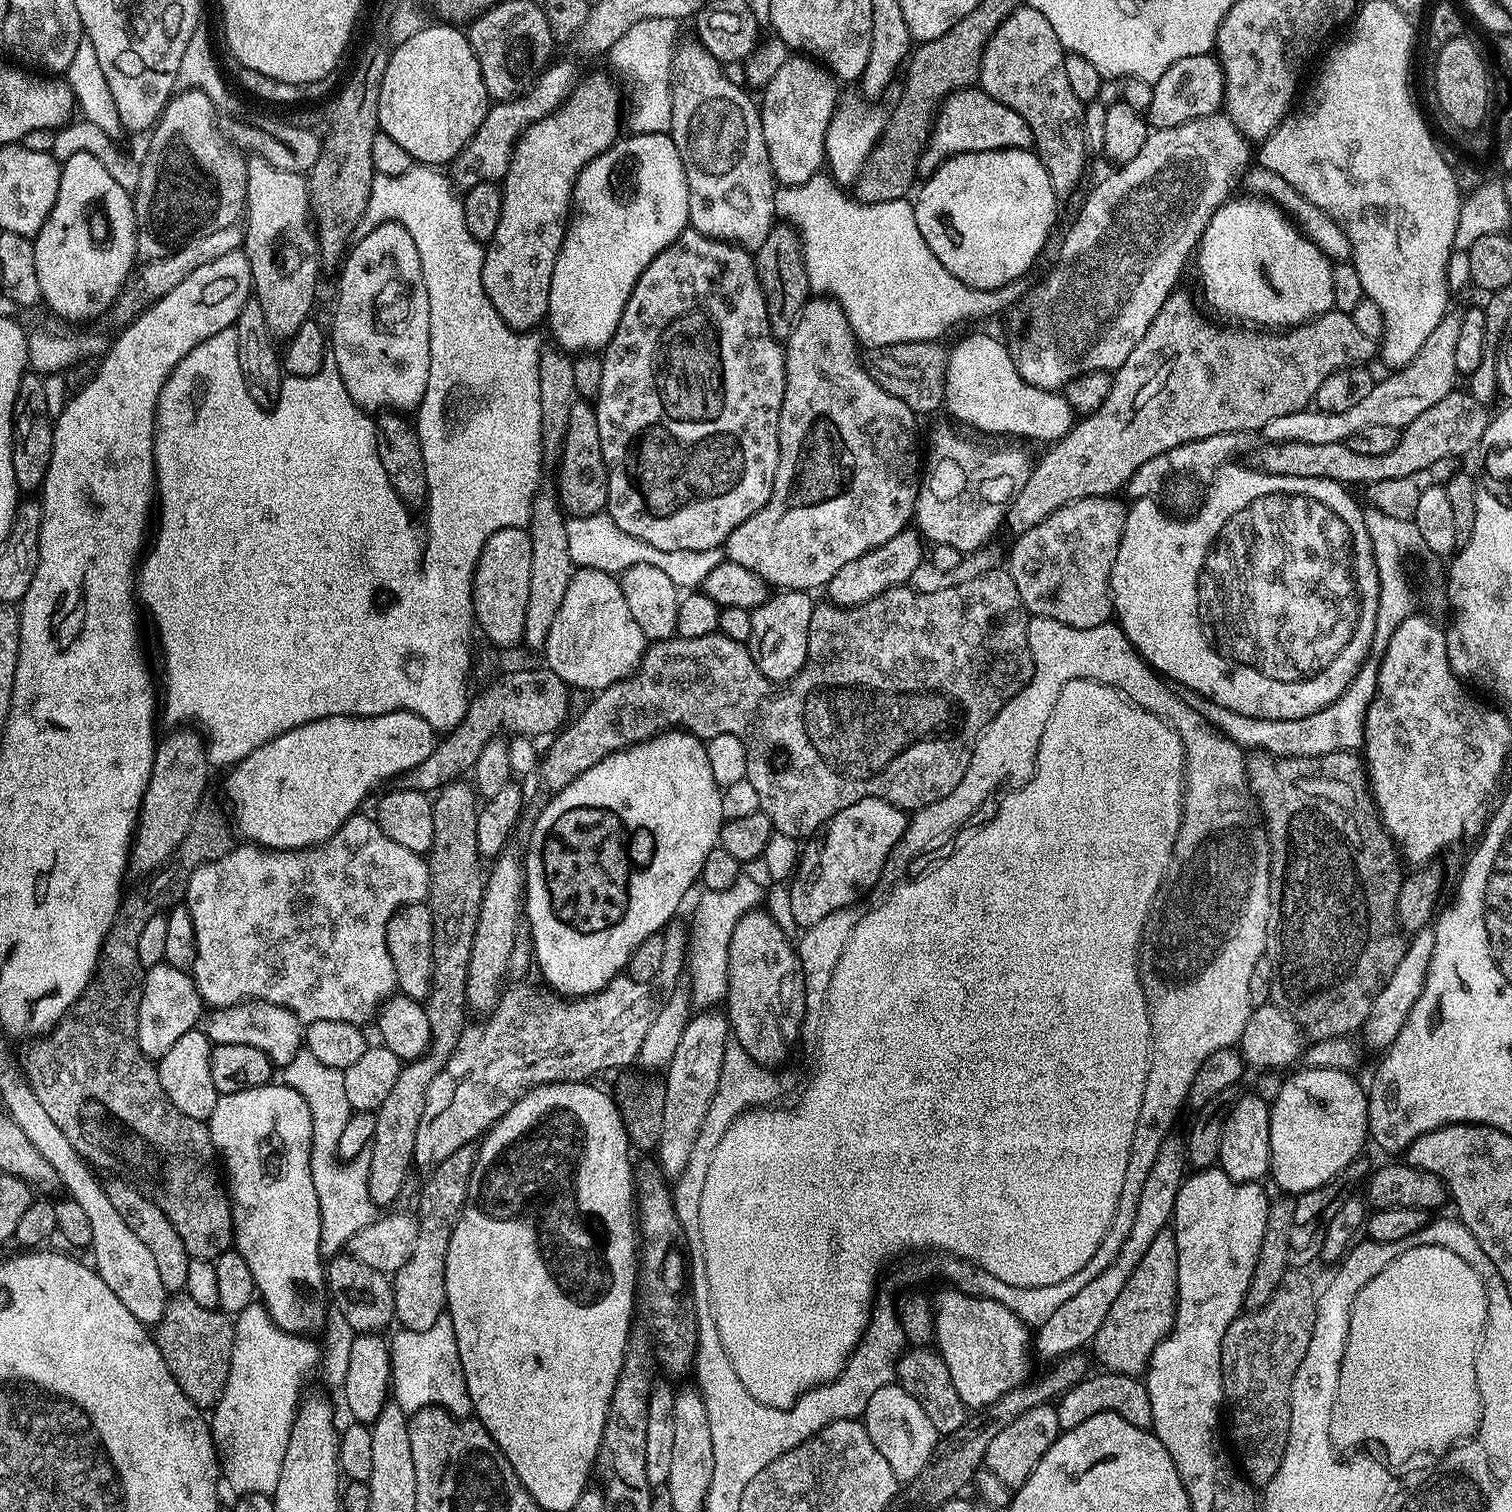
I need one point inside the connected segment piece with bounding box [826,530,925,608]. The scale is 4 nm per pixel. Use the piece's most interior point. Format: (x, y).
(892, 564)

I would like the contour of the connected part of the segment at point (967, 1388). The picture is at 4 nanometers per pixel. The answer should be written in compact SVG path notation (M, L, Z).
M951 1286L945 1289L934 1299L934 1348L946 1362L946 1370L950 1370L958 1398L962 1398L969 1410L979 1410L1029 1379L1030 1328L1002 1302L971 1296Z

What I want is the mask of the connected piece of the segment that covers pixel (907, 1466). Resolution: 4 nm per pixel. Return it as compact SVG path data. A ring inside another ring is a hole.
M893 1382L882 1386L870 1398L862 1417L864 1429L870 1434L870 1442L878 1446L878 1454L890 1462L890 1470L894 1470L897 1481L916 1480L927 1473L938 1452L938 1433L934 1422L926 1418L926 1410L914 1402L912 1395Z

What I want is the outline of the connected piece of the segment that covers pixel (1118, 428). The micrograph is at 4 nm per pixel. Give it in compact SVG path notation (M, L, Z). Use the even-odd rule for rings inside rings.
M1173 290L1166 298L1162 310L1158 310L1158 318L1154 318L1154 322L1150 322L1150 330L1146 330L1146 338L1142 338L1142 342L1138 342L1138 346L1134 346L1134 350L1130 350L1130 358L1126 358L1126 362L1122 362L1122 366L1116 369L1110 386L1110 394L1106 394L1106 402L1102 402L1102 406L1098 406L1096 412L1077 419L1069 432L1058 442L1053 443L1047 449L1049 452L1033 467L1030 478L1026 478L1026 486L1016 495L1016 499L1012 501L1008 509L1006 524L1007 527L1013 528L1013 533L1019 534L1038 526L1038 522L1042 522L1042 518L1054 514L1054 510L1075 500L1116 494L1119 488L1121 491L1127 485L1134 470L1138 470L1138 466L1142 466L1142 462L1150 462L1150 458L1158 458L1158 454L1166 454L1166 450L1174 450L1174 446L1182 446L1186 442L1210 438L1214 434L1223 432L1259 432L1260 428L1266 426L1266 422L1272 421L1273 418L1282 418L1282 414L1291 412L1305 411L1315 401L1318 386L1322 386L1322 382L1326 382L1326 378L1330 374L1343 368L1367 365L1369 363L1367 360L1371 356L1375 357L1378 352L1377 341L1366 338L1366 334L1360 333L1358 326L1354 326L1351 315L1346 312L1337 310L1323 312L1315 320L1307 324L1300 324L1296 328L1289 328L1283 334L1276 330L1253 330L1248 326L1237 327L1240 328L1237 332L1223 332L1220 328L1207 328L1196 317L1196 308L1192 305L1191 298L1180 291Z

